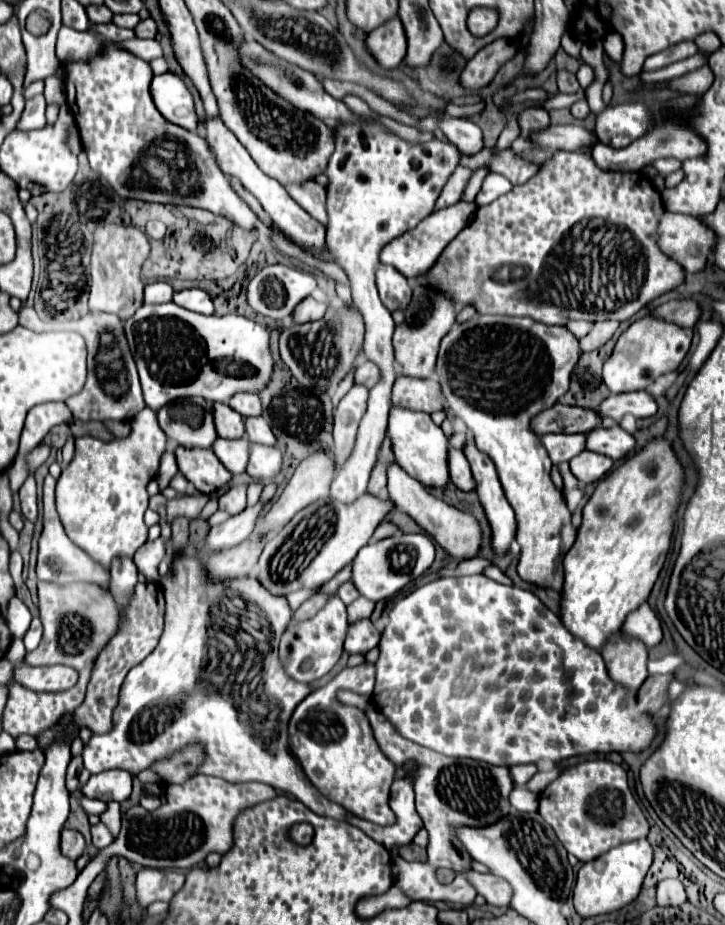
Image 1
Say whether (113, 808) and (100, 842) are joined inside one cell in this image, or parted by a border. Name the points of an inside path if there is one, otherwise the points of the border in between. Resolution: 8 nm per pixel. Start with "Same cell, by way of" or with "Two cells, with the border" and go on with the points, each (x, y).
Two cells, with the border (101, 821), (102, 824), (105, 824), (106, 828), (108, 828), (108, 830), (112, 833), (114, 840)

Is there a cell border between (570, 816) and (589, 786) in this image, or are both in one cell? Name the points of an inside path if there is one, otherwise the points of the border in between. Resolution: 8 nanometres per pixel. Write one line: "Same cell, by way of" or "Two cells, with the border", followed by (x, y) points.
Same cell, by way of (580, 802)

